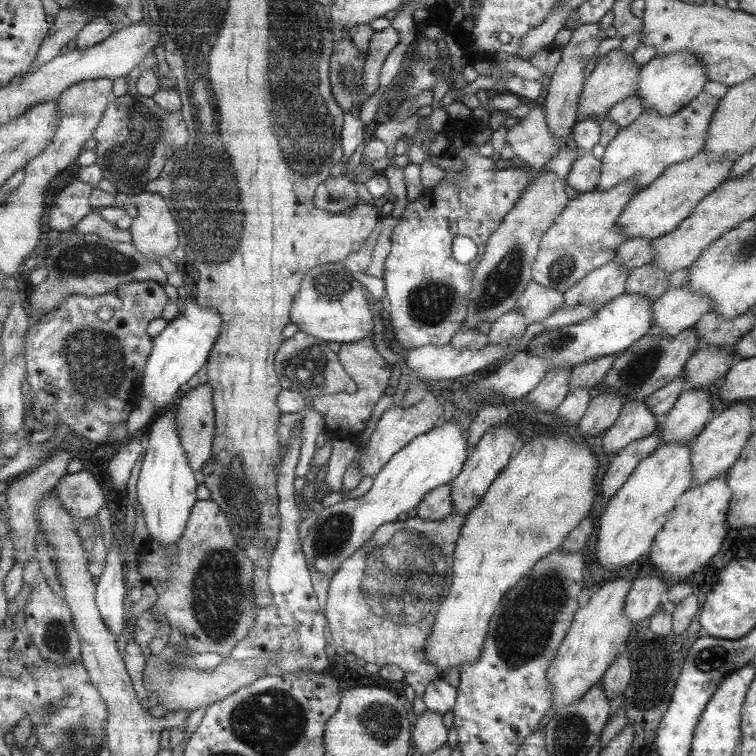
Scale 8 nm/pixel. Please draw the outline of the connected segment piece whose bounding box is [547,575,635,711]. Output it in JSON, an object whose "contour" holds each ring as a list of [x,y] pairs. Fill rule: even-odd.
{"contour":[[[631,577],[607,580],[598,592],[593,594],[584,608],[576,613],[575,622],[564,637],[559,652],[552,662],[547,675],[555,687],[553,707],[558,711],[562,706],[578,702],[584,694],[602,680],[604,673],[618,659],[618,650],[630,634],[630,618],[627,614],[627,596],[635,580]]]}

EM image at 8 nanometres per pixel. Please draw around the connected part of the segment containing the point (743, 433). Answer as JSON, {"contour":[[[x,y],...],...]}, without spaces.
{"contour":[[[741,402],[732,403],[723,412],[715,413],[711,417],[704,430],[691,442],[691,446],[695,448],[695,456],[692,456],[695,480],[692,485],[702,486],[712,478],[727,474],[731,466],[742,456],[743,450],[751,438],[750,422],[752,422],[752,414],[748,410],[748,405]]]}

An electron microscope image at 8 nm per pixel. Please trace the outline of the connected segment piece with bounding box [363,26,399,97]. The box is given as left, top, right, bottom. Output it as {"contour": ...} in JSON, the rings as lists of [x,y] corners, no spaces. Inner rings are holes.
{"contour":[[[387,27],[381,31],[375,31],[370,40],[366,55],[366,69],[364,69],[363,90],[368,97],[372,97],[380,87],[380,71],[388,54],[396,49],[399,42],[398,31],[393,27]]]}

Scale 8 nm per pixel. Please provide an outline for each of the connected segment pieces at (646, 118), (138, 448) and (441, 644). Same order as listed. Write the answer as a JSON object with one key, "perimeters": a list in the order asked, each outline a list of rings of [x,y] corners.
{"perimeters":[[[[701,92],[691,105],[674,115],[660,115],[653,109],[645,109],[630,126],[619,129],[619,133],[605,147],[596,190],[604,192],[620,182],[633,181],[639,187],[637,192],[642,191],[662,177],[669,166],[690,160],[703,152],[719,100],[715,95]]],[[[135,437],[131,440],[130,443],[119,446],[118,452],[115,454],[115,457],[110,461],[107,471],[112,484],[116,490],[124,491],[126,490],[126,484],[132,468],[136,466],[138,458],[142,456],[143,441],[141,439],[136,439]]],[[[569,435],[538,436],[520,448],[516,458],[512,458],[507,468],[492,482],[479,505],[466,515],[455,549],[451,591],[439,608],[435,628],[427,644],[426,656],[438,667],[440,678],[451,669],[459,670],[464,663],[478,661],[490,629],[491,616],[504,594],[516,586],[538,560],[561,547],[584,516],[590,515],[596,494],[596,470],[598,458],[592,454],[590,442],[573,439]]]]}

